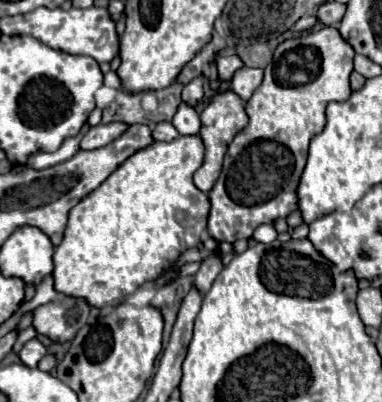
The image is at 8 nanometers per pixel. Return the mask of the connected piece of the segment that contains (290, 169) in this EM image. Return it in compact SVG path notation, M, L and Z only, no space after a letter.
M321 28L297 38L281 42L273 54L273 62L265 68L265 78L255 90L251 100L245 104L249 116L247 128L243 128L225 156L223 172L209 192L211 212L209 212L209 232L219 242L235 242L239 238L251 238L253 230L261 224L273 224L277 218L285 218L289 212L297 210L297 184L301 180L309 140L325 126L325 106L331 100L345 100L341 96L351 96L349 76L353 72L355 50L341 38L337 28Z

